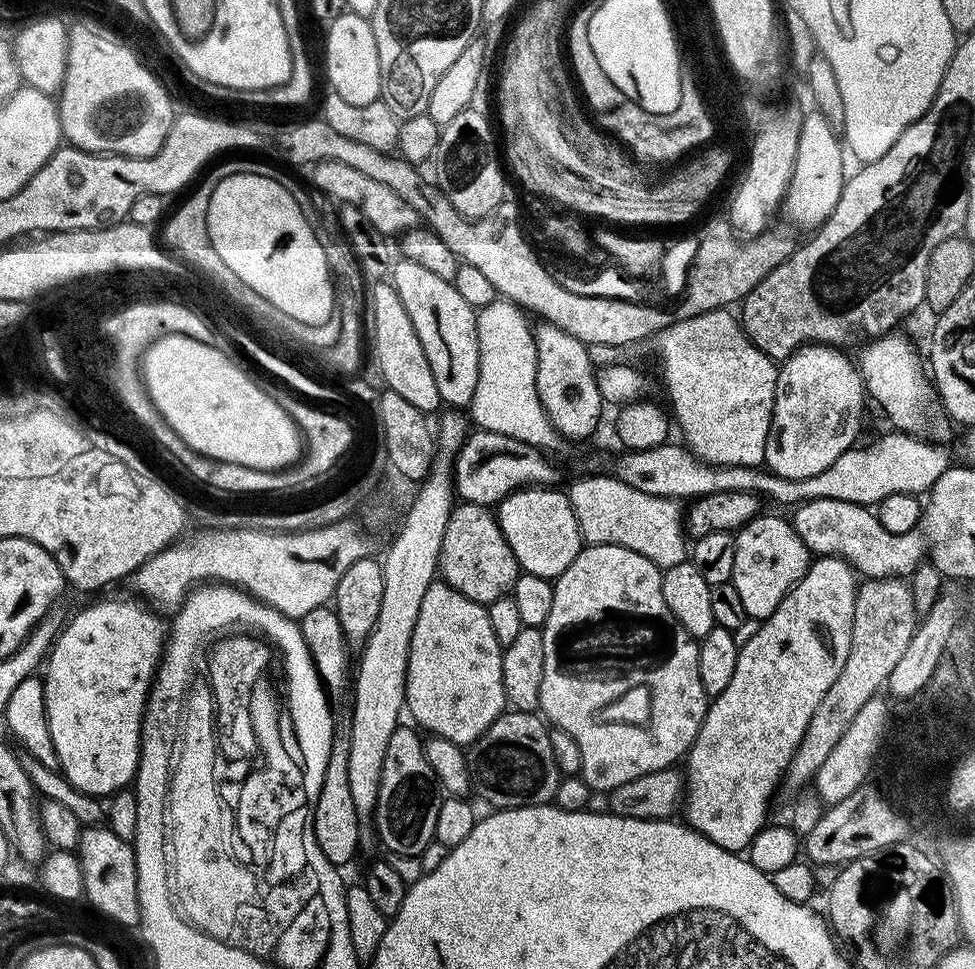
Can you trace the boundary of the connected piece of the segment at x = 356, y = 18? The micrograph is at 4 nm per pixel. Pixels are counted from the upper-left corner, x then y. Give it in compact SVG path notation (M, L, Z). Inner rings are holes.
M346 11L331 20L327 28L328 41L324 44L324 64L328 67L331 91L337 92L354 106L366 106L366 102L381 99L378 42L374 42L371 19Z

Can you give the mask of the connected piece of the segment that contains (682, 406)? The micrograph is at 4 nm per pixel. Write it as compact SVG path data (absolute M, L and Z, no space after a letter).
M728 310L707 312L674 322L674 326L656 335L655 344L660 364L664 367L664 384L672 399L671 415L674 420L676 415L680 423L683 443L691 448L699 460L705 460L708 464L761 467L776 401L777 361L752 345L752 339L745 334L739 319Z

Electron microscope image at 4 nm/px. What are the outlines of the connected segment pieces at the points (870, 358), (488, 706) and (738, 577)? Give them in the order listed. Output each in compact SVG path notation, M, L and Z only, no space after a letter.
M898 332L875 337L862 347L858 359L860 376L863 378L865 393L883 408L895 431L917 435L926 429L925 437L933 443L947 445L954 426L950 419L940 414L928 423L928 414L934 402L934 390L927 376L923 359L916 354L913 346Z
M432 583L422 597L418 622L414 622L414 634L410 634L404 695L407 715L412 715L425 733L428 731L432 736L441 736L461 746L473 744L506 711L502 686L503 657L498 638L494 638L494 630L490 627L487 607L466 598L466 594L458 594L458 590L449 584Z
M757 515L735 533L734 570L731 583L746 606L753 621L763 622L786 598L786 594L804 577L810 563L810 553L787 519L780 516Z

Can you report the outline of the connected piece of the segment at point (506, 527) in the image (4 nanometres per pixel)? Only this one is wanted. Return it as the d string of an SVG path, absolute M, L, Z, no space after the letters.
M552 486L521 488L519 492L511 492L505 500L500 501L494 512L521 569L551 581L564 573L566 566L574 562L582 547L578 518L574 514L572 503L563 491L555 492L556 490Z

